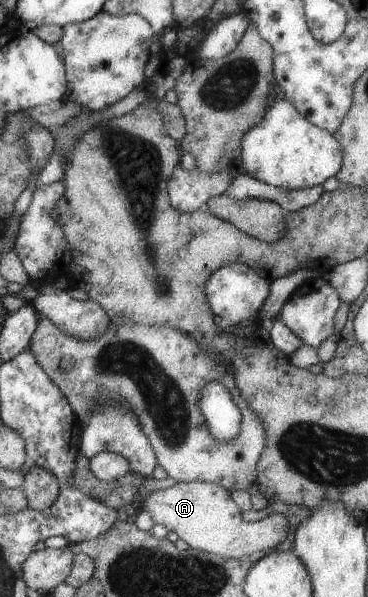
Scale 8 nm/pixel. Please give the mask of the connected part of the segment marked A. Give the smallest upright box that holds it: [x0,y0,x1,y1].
[139,482,289,559]

